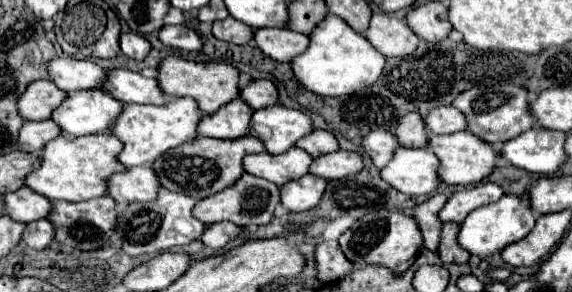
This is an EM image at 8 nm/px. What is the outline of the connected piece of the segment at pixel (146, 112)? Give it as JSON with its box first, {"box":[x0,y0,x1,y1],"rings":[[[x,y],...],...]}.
{"box":[110,98,200,168],"rings":[[[168,98],[162,106],[144,106],[144,104],[126,104],[110,132],[118,136],[124,144],[124,150],[118,156],[118,162],[126,168],[132,166],[150,166],[156,156],[168,148],[176,148],[192,138],[196,138],[196,126],[200,122],[200,110],[192,98]]]}

